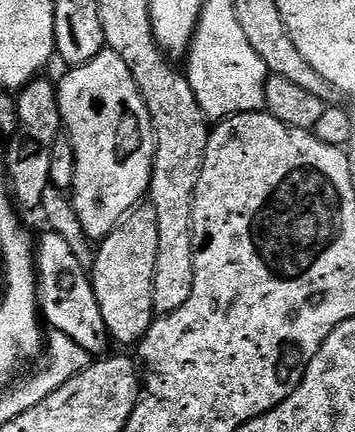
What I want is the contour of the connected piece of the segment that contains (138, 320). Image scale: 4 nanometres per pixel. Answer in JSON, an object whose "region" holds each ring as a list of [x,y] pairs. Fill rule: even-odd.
{"region":[[[149,202],[140,203],[127,213],[127,219],[115,228],[98,245],[99,253],[95,256],[95,265],[90,265],[89,275],[93,294],[97,294],[97,306],[101,306],[101,318],[105,318],[107,332],[112,341],[118,344],[138,345],[149,326],[157,318],[153,306],[153,278],[157,270],[157,210]]]}

